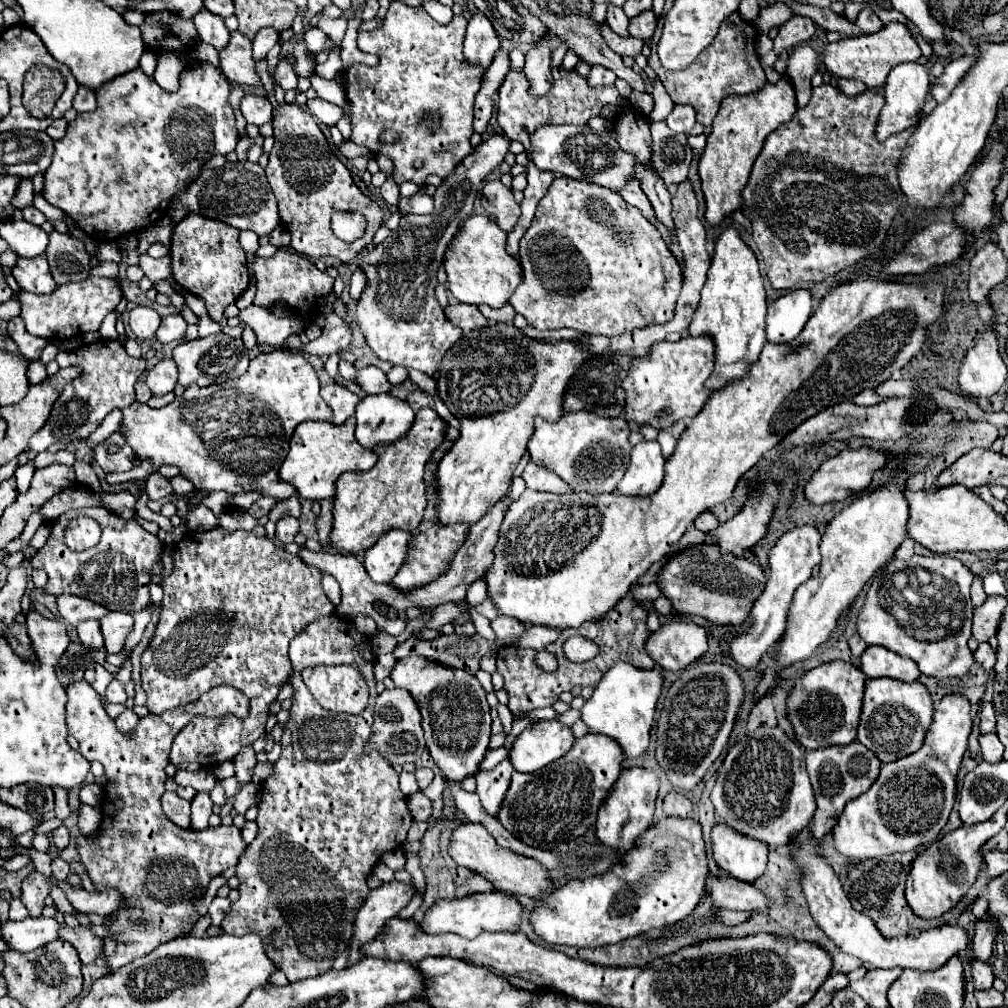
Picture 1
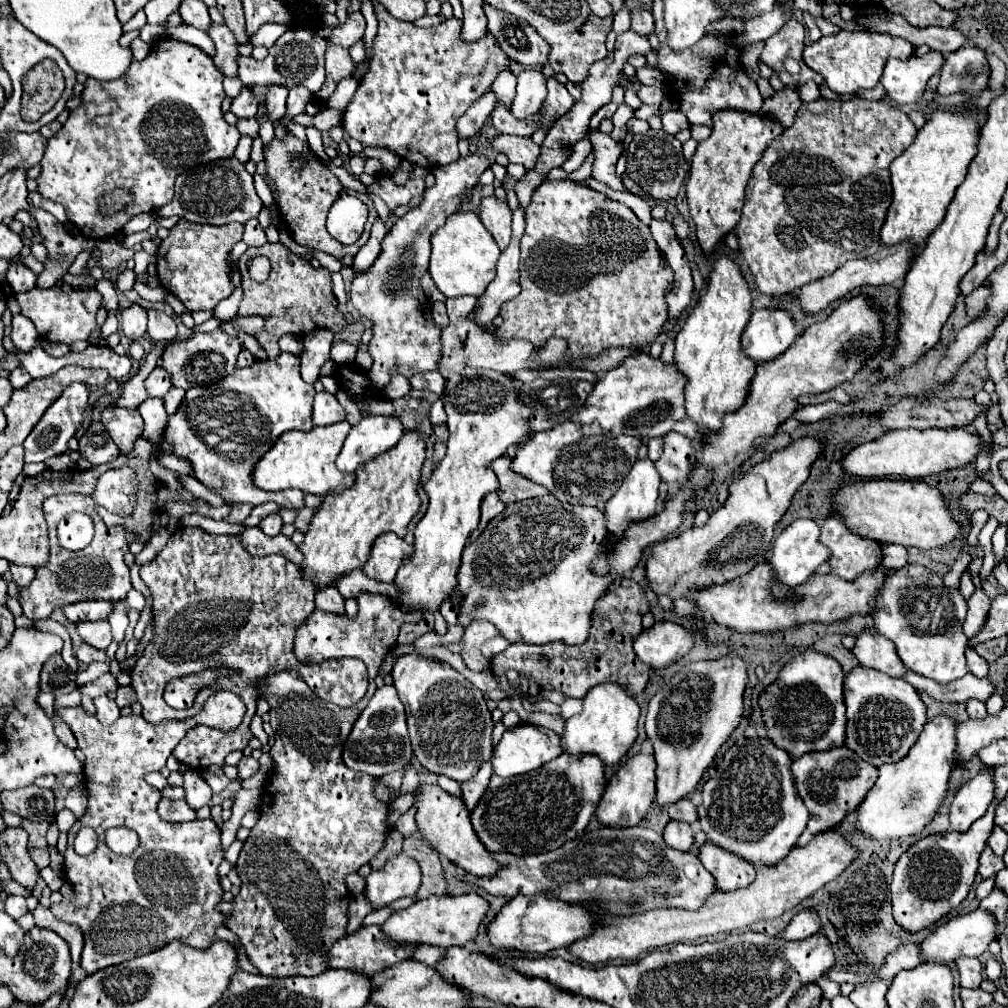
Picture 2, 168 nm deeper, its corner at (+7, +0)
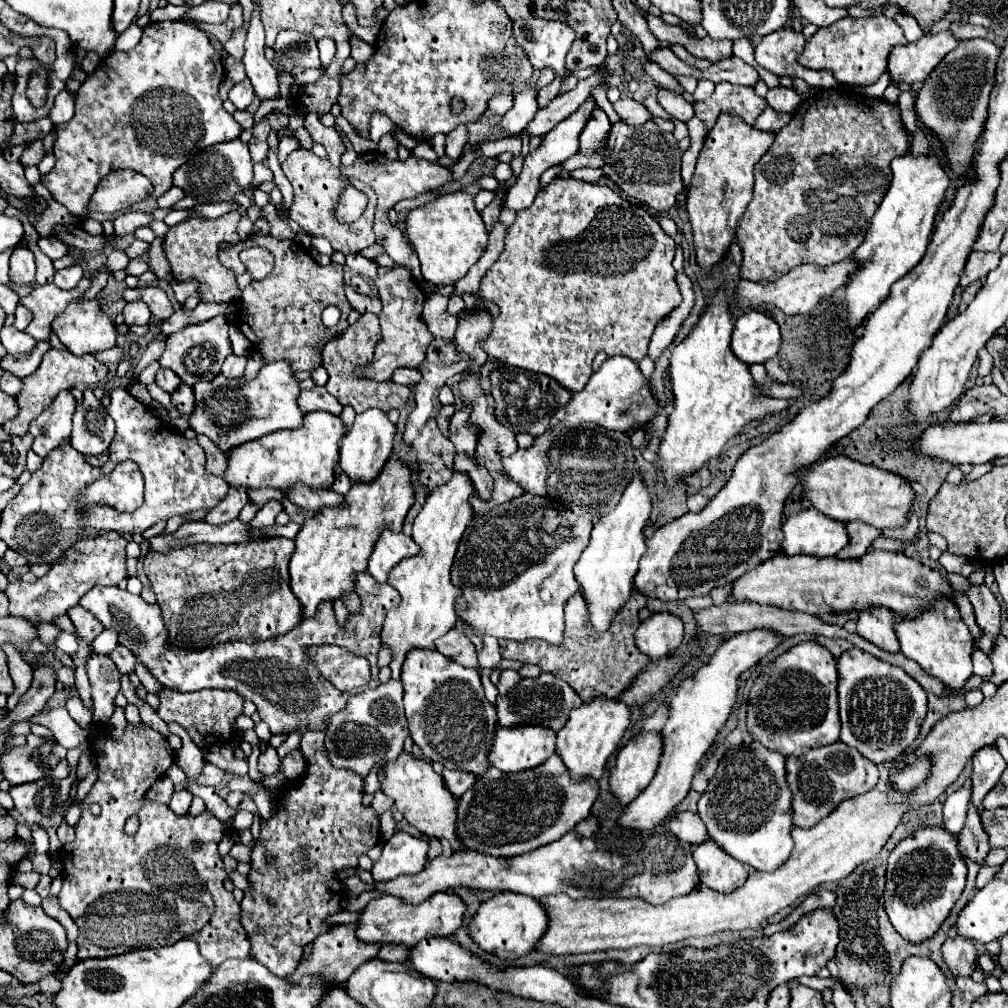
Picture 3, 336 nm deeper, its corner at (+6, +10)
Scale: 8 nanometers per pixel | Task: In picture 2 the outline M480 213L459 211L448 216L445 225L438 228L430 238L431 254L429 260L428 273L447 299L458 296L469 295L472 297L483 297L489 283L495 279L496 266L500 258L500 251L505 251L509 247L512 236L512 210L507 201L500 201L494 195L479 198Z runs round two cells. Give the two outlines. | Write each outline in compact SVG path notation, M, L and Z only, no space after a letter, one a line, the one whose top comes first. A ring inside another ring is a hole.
M494 195L479 198L480 216L483 226L495 239L500 251L509 247L512 236L512 210L507 201L500 201Z
M459 211L448 216L445 225L434 232L430 242L428 273L437 290L440 290L447 299L465 295L483 297L487 286L495 279L500 249L483 226L480 216L471 211Z

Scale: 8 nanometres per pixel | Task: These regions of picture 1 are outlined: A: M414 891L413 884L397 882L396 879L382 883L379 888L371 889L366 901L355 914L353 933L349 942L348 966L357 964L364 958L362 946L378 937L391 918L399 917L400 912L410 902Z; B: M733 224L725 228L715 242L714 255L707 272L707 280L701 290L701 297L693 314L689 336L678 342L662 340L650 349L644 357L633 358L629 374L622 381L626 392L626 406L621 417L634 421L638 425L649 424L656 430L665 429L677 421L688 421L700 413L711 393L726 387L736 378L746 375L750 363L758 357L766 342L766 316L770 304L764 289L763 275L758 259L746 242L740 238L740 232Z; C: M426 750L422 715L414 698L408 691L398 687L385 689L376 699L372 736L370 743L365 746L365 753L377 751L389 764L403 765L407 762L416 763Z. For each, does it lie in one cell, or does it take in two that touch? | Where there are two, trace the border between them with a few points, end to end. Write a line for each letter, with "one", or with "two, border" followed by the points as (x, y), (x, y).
A: one
B: two, border (689, 336), (707, 334), (713, 340), (713, 369), (705, 380), (705, 386), (711, 392)
C: one

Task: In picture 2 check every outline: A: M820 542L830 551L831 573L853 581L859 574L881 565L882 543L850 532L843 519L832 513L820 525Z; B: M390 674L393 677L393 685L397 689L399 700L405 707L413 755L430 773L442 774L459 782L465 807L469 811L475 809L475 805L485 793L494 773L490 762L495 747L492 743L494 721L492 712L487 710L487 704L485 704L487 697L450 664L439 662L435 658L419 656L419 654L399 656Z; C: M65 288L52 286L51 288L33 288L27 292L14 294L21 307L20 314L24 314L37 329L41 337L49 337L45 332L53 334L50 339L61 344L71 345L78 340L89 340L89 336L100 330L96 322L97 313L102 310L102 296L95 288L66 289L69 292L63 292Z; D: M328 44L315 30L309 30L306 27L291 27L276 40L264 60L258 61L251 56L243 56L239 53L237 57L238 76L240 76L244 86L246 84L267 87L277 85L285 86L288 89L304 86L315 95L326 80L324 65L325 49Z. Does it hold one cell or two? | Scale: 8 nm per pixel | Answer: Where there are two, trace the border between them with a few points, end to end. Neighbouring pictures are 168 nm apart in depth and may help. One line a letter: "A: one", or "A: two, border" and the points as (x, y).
A: one
B: two, border (489, 761), (486, 761), (473, 777), (460, 783)
C: one
D: one

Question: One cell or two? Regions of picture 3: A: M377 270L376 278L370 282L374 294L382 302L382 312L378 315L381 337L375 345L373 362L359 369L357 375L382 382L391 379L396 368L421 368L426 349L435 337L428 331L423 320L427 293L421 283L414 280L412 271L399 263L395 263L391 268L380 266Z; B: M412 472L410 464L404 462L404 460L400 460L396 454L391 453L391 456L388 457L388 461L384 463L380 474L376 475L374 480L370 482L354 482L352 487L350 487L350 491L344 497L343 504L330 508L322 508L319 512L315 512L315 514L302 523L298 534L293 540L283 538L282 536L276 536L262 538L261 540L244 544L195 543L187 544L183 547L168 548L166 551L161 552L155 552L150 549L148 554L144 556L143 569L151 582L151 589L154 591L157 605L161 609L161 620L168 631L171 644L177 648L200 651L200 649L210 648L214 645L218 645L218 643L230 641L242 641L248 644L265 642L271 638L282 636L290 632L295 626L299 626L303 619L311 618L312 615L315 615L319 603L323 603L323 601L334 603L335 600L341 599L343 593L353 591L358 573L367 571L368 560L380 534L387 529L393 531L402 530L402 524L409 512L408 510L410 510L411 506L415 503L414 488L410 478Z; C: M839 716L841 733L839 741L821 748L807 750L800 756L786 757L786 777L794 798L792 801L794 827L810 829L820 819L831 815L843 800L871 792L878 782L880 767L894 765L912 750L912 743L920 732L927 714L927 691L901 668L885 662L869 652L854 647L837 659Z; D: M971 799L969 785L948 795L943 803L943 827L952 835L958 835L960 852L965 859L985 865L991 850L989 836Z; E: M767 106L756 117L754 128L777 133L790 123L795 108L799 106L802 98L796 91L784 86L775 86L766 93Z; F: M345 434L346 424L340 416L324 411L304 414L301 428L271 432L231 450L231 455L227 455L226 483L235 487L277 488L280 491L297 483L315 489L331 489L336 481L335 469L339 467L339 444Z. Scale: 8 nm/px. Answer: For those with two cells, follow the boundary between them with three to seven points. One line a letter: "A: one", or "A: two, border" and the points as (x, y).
A: one
B: two, border (293, 540), (294, 550), (288, 562), (289, 587), (301, 605), (303, 618)
C: two, border (839, 741), (841, 740), (852, 745), (873, 763), (880, 766)
D: two, border (971, 803), (968, 807), (963, 827), (958, 834)
E: two, border (767, 105), (769, 104), (777, 111), (785, 111), (792, 114)
F: one

